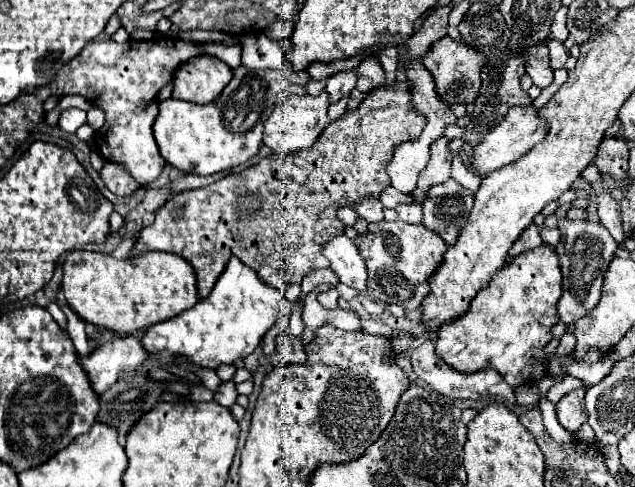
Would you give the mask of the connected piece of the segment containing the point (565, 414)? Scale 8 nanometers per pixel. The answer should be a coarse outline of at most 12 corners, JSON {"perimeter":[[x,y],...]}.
{"perimeter":[[579,387],[557,403],[557,421],[571,433],[587,421]]}

